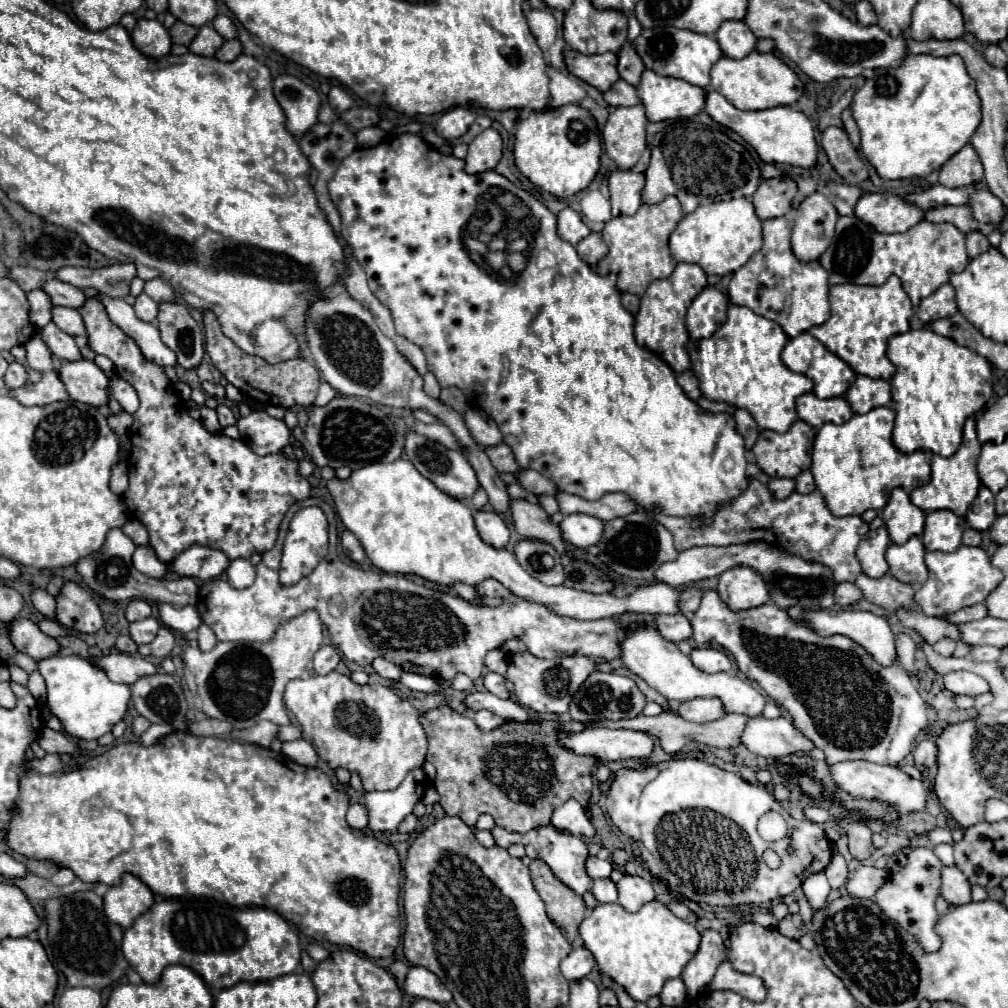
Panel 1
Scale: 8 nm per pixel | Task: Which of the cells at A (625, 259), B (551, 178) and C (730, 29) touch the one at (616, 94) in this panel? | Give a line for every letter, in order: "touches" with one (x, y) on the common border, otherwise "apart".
A: apart
B: apart
C: apart

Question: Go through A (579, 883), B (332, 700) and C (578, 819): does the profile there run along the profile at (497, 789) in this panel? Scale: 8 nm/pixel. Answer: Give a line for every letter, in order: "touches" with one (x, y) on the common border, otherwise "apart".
A: touches (521, 832)
B: touches (425, 735)
C: touches (581, 806)

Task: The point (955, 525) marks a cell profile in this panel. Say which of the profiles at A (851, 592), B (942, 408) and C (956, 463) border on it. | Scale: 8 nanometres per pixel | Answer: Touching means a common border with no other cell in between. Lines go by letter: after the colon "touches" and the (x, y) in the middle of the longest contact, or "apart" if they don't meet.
A: apart
B: apart
C: touches (946, 509)

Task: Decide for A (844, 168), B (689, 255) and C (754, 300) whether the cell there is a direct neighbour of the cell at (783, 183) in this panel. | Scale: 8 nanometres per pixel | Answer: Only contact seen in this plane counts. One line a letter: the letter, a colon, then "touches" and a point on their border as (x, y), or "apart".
A: apart
B: touches (756, 212)
C: touches (775, 217)

